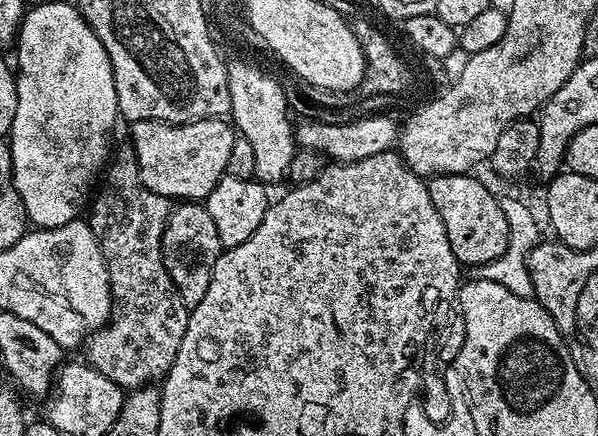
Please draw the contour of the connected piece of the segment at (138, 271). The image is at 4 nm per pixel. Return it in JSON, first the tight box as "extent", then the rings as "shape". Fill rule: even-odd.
{"extent":[85,158,189,389],"shape":[[[134,158],[113,163],[102,176],[99,196],[97,191],[89,214],[109,273],[111,317],[106,327],[87,336],[85,359],[118,387],[134,389],[154,384],[167,374],[177,349],[181,349],[189,309],[181,301],[163,260],[163,234],[173,210],[172,200],[145,189]]]}

